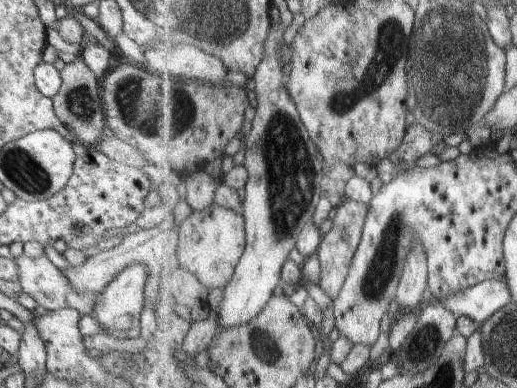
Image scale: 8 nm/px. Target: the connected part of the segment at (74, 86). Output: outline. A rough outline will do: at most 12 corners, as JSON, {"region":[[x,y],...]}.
{"region":[[81,55],[60,71],[52,97],[65,134],[103,139],[100,81]]}

